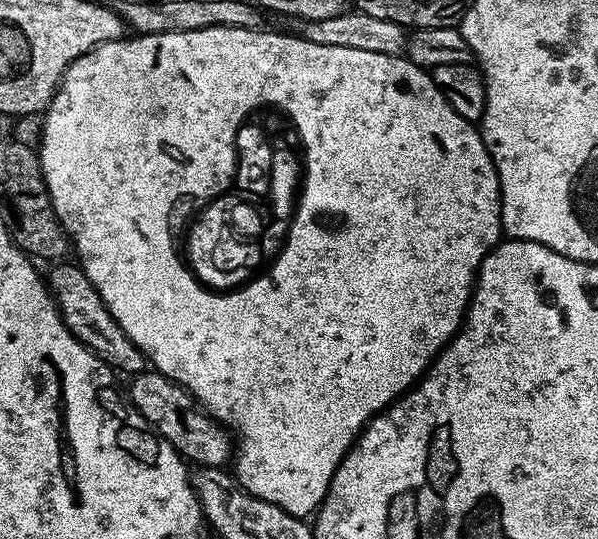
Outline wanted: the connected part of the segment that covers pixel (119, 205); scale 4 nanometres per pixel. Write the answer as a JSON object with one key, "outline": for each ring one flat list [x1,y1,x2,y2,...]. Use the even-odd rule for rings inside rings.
{"outline":[[209,27,180,33,135,34,130,37,134,39,123,37,93,47,88,53,72,61,72,65,63,73,62,82,58,84,58,90,55,91,49,107,44,112,46,120,42,123,42,144,37,144,36,150,42,166,42,176,52,201,52,209,66,230,73,250,74,247,78,250,77,262,88,277,88,281,96,285,96,293,100,293,108,313,112,313,120,329,124,329,124,333,132,337,132,341,141,349,153,370,159,371,174,383,179,383,201,404,206,414,233,432,236,436,236,454,232,459,232,475,239,487,256,498,279,506,292,517,305,520,313,516,326,500,336,469,354,446,363,427,375,415,386,410,395,399,405,395,426,374,436,352,462,326,484,257,490,248,498,246,503,238,502,186,492,157,482,140,481,130,471,120,460,117,456,109,452,109,444,93,436,89,434,76,427,68,418,67,412,60,402,55,368,53,367,50,337,48,336,45,318,45,298,35,297,39,294,35,281,35,278,31,266,30,252,27]]}

